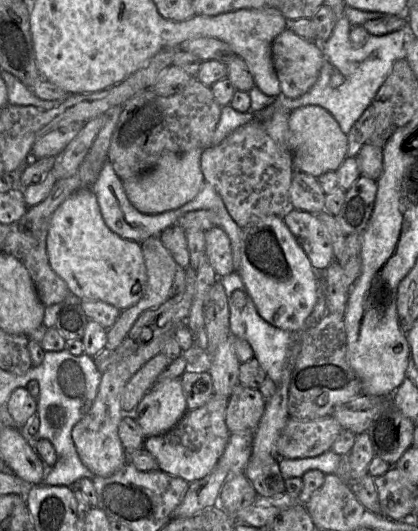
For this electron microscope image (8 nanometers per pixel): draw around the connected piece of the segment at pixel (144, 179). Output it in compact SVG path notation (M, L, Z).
M199 148L182 154L165 152L152 169L123 181L128 200L143 214L168 212L190 202L205 183L201 170L202 153L203 150Z

